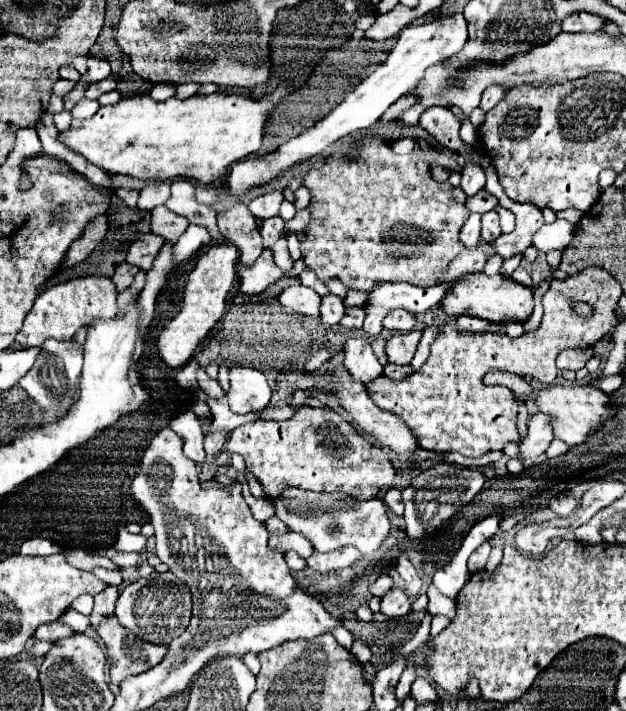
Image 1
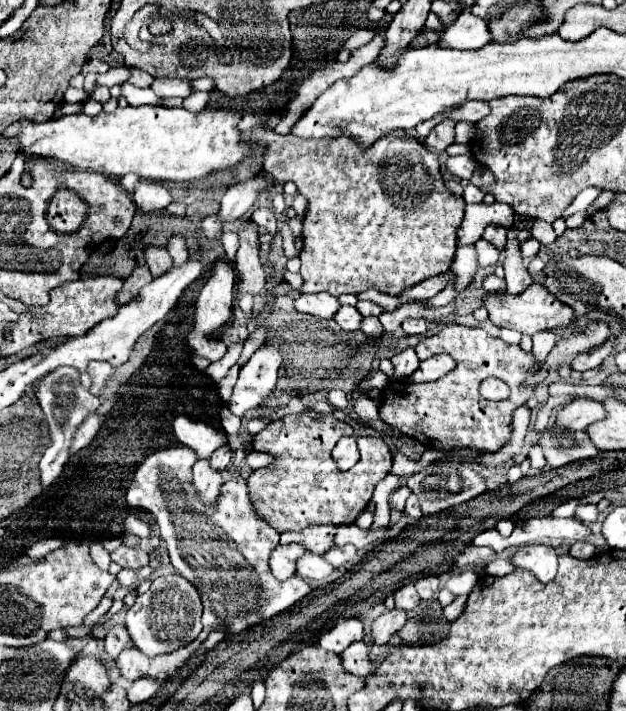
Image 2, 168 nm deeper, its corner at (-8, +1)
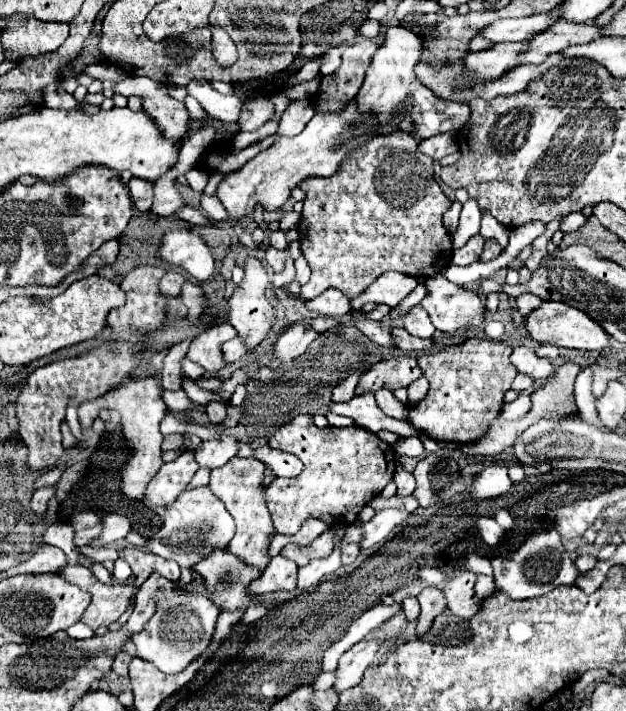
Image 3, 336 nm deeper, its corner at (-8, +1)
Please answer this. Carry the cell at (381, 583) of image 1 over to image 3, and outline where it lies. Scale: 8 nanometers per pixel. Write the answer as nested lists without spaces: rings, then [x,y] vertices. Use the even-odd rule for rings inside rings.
[[[407,597],[403,601],[403,613],[405,613],[407,621],[415,621],[419,617],[419,601],[417,601],[417,597]]]

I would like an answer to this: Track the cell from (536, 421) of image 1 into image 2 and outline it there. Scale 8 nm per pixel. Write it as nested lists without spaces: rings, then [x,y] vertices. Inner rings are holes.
[[[573,399],[557,413],[555,423],[561,425],[565,431],[579,431],[585,429],[589,423],[595,423],[605,417],[605,409],[599,401],[593,399]]]

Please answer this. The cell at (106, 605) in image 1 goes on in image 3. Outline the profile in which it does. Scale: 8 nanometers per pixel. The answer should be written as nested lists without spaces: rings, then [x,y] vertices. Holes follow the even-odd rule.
[[[119,653],[117,657],[115,657],[115,661],[113,661],[113,671],[119,675],[119,677],[127,677],[127,665],[129,665],[129,661],[131,661],[131,657],[129,657],[129,653]]]

